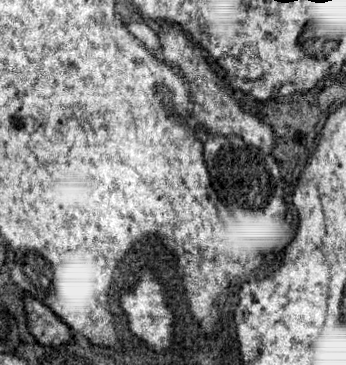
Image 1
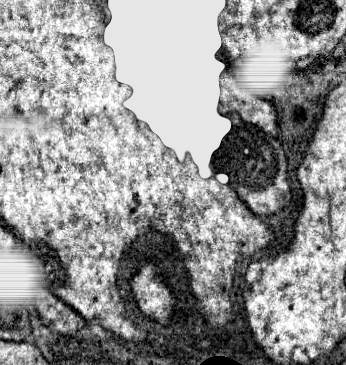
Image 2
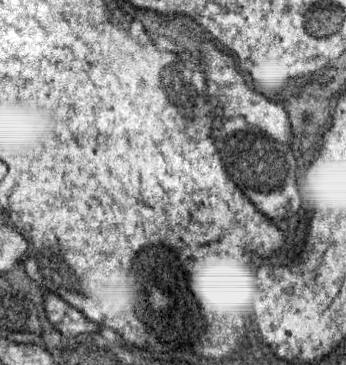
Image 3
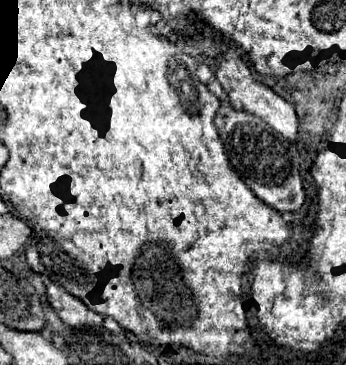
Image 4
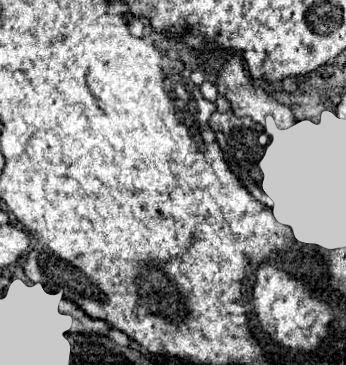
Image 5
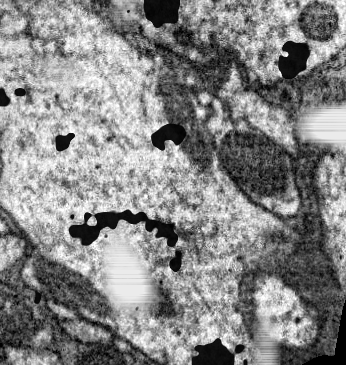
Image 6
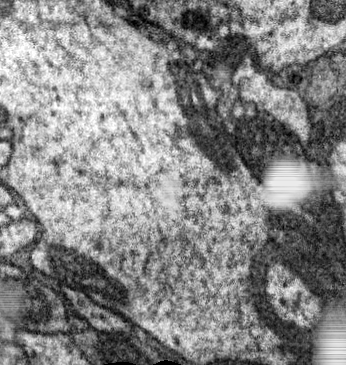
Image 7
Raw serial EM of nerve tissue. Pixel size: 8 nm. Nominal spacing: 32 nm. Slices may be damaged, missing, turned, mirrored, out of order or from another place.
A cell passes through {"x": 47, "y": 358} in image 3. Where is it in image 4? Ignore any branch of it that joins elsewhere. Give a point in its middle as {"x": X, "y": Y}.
{"x": 37, "y": 363}

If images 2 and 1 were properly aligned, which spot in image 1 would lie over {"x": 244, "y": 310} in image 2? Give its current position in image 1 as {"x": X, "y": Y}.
{"x": 238, "y": 332}

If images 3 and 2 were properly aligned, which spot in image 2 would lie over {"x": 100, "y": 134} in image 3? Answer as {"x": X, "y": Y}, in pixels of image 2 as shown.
{"x": 93, "y": 132}

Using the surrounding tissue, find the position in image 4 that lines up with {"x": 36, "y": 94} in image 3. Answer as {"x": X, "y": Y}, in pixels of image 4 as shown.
{"x": 39, "y": 81}

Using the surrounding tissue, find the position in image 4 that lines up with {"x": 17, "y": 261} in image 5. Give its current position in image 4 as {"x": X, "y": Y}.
{"x": 19, "y": 253}

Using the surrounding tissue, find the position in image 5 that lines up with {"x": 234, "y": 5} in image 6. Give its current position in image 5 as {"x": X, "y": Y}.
{"x": 240, "y": 2}

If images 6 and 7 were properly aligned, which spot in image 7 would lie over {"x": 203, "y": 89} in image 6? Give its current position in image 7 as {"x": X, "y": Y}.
{"x": 212, "y": 72}

